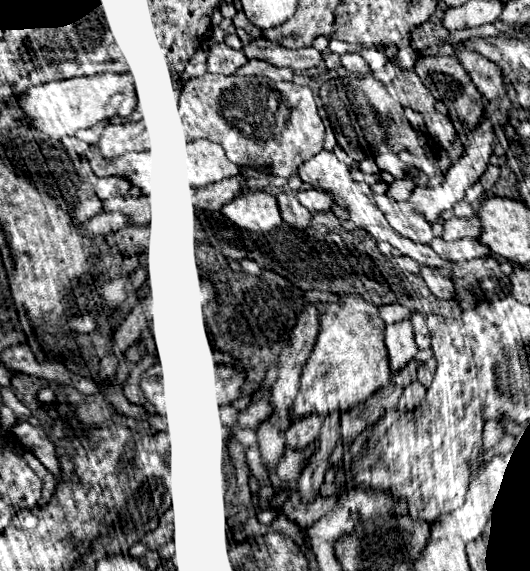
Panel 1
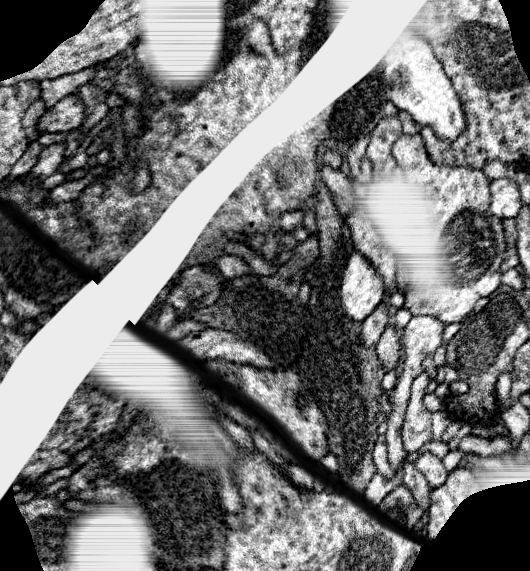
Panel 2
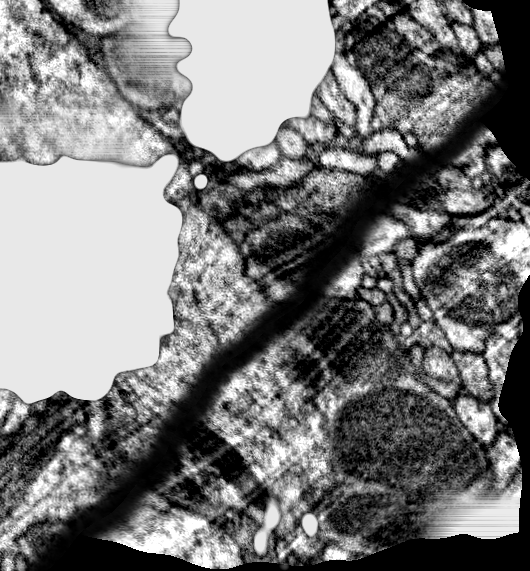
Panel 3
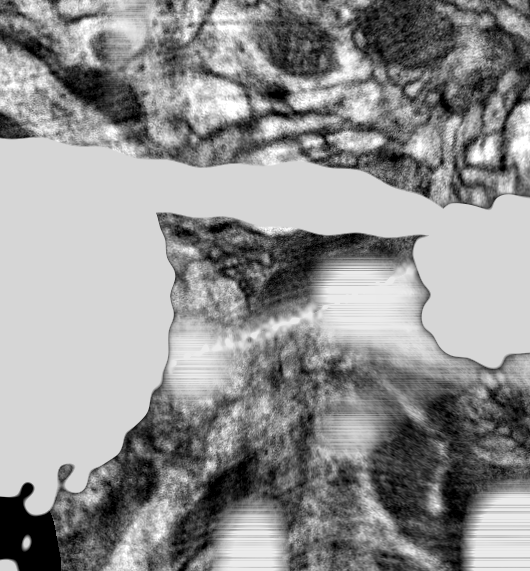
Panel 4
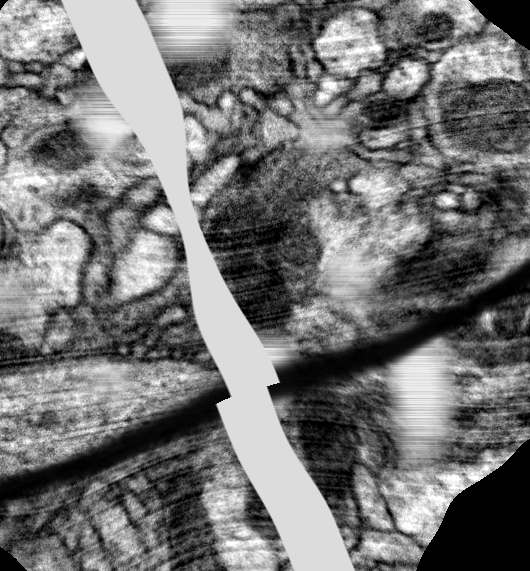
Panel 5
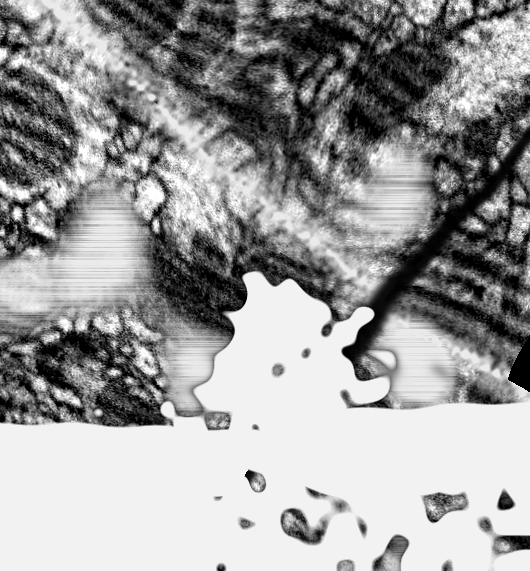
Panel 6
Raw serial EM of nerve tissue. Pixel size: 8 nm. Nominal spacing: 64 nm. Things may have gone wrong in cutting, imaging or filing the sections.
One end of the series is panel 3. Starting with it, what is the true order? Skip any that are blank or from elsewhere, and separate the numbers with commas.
3, 5, 4, 6, 2, 1

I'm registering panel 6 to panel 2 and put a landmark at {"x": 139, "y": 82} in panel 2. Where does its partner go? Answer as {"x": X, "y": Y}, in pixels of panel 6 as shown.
{"x": 465, "y": 278}

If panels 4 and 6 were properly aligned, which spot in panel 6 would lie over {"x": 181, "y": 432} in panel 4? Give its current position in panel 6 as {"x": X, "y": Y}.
{"x": 429, "y": 183}

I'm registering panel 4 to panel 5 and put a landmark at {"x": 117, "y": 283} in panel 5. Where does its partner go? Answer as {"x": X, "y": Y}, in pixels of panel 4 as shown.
{"x": 243, "y": 155}

